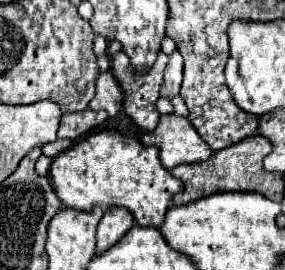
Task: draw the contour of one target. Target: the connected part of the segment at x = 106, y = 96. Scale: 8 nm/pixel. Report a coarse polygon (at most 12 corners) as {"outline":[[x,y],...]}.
{"outline":[[110,71],[96,79],[90,109],[114,117],[122,109],[120,85]]}

